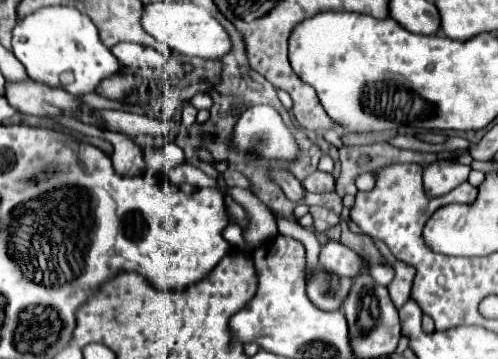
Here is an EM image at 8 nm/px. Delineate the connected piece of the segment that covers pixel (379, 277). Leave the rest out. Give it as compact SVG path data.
M372 266L372 276L376 276L376 282L378 284L384 284L384 286L388 286L390 284L390 280L394 278L394 270L390 268L390 266Z

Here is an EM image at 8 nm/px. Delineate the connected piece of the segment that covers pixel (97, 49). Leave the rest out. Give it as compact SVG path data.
M44 6L20 18L12 30L12 52L32 80L68 90L72 96L94 92L100 80L120 70L120 62L102 44L96 24L74 6Z

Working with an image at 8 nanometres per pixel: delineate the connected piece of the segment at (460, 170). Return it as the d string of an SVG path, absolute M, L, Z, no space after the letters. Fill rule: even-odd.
M446 160L428 164L424 168L424 192L430 198L438 198L448 194L450 190L454 190L460 182L464 182L470 174L470 166L464 164L452 164Z

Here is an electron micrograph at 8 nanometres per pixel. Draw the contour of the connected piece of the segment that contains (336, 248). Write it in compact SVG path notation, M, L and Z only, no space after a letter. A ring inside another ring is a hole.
M336 240L326 242L320 250L322 272L336 274L336 276L352 276L356 274L356 262L360 262L360 256Z

